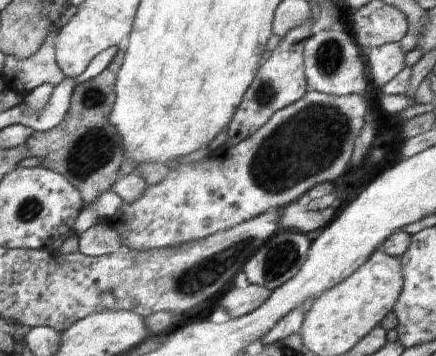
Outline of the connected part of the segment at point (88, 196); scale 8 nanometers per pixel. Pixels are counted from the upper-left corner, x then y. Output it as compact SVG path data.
M122 45L105 70L74 86L71 104L63 122L47 132L35 131L24 145L27 157L39 158L43 167L58 172L79 191L84 208L110 190L120 175L121 163L126 160L119 132L109 122L115 102L115 80L124 56L125 47Z

